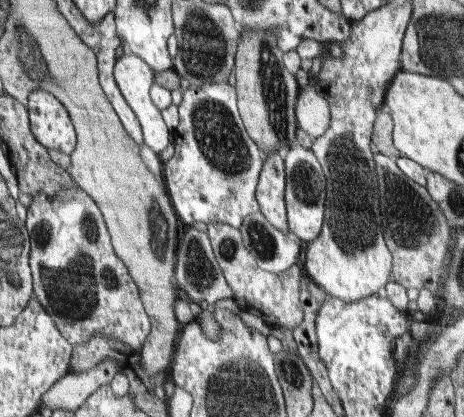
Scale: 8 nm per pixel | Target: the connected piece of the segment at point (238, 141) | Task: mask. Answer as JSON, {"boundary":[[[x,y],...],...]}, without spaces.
{"boundary":[[[232,82],[225,84],[191,85],[182,94],[178,105],[179,124],[174,128],[174,155],[164,162],[164,182],[172,196],[173,208],[176,208],[181,222],[193,226],[195,222],[222,223],[239,229],[241,224],[255,212],[260,211],[256,188],[259,186],[261,156],[258,144],[246,131],[239,112],[237,112],[237,94]]]}

